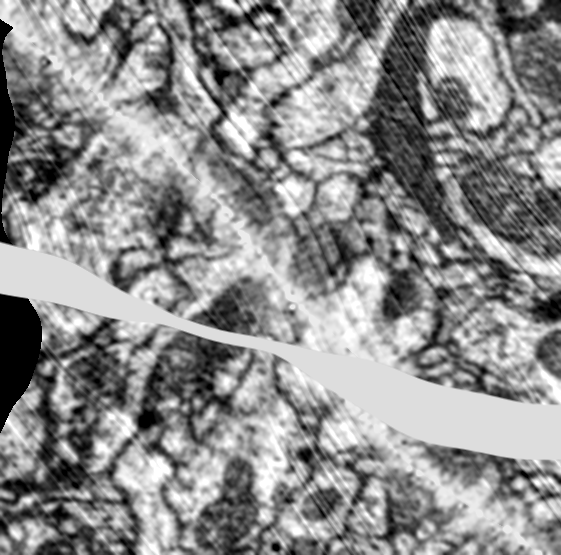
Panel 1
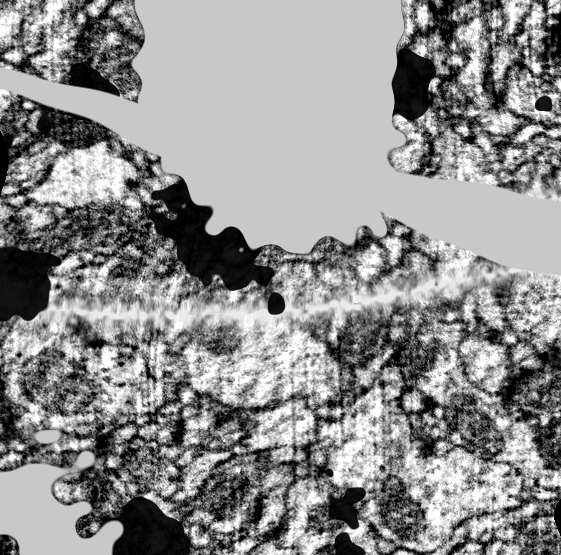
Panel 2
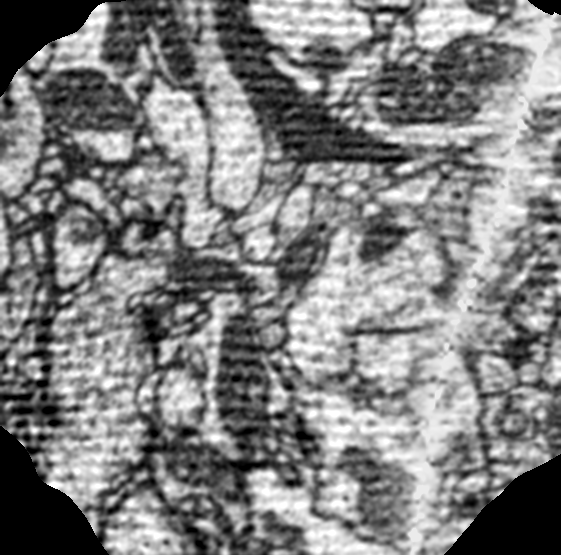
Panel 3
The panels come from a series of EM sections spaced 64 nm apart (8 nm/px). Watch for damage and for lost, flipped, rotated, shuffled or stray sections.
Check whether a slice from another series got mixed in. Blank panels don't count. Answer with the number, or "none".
none

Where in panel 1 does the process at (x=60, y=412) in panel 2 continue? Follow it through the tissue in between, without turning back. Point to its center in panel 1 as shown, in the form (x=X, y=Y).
(x=542, y=352)

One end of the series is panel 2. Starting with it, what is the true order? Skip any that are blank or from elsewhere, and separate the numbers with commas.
2, 1, 3

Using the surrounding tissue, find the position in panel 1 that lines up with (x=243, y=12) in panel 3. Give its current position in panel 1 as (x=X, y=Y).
(x=427, y=17)

